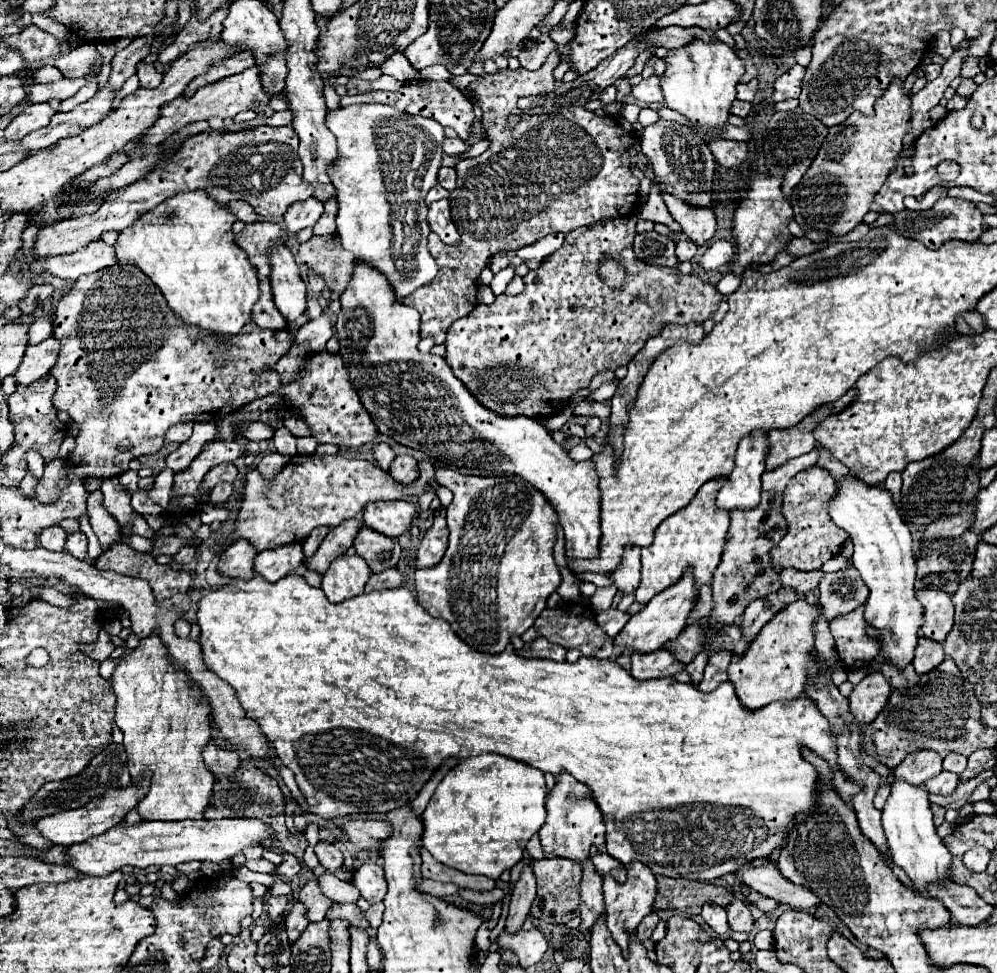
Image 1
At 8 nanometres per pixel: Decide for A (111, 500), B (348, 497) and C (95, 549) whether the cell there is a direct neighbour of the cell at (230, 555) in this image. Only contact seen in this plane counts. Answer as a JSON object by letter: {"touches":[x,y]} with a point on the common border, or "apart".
{"A":"apart","B":{"touches":[248,542]},"C":"apart"}

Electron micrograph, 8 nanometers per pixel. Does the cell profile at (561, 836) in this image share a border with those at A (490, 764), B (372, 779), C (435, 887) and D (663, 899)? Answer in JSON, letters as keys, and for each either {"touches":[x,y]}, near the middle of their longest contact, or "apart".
{"A":{"touches":[545,813]},"B":{"touches":[594,802]},"C":"apart","D":"apart"}

